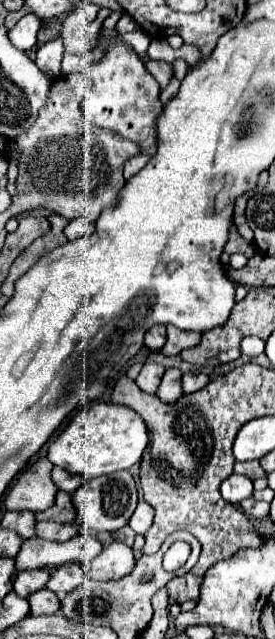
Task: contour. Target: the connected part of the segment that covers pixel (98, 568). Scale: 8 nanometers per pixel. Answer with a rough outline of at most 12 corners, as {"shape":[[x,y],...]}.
{"shape":[[113,541],[91,561],[95,581],[121,579],[135,565],[133,549]]}

